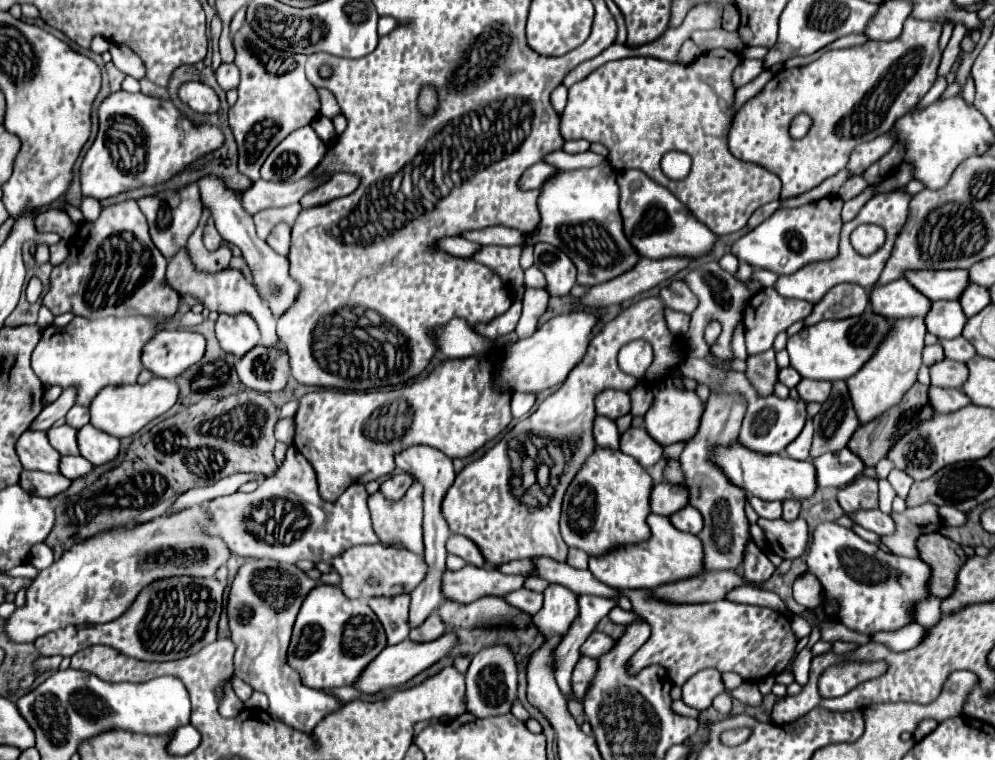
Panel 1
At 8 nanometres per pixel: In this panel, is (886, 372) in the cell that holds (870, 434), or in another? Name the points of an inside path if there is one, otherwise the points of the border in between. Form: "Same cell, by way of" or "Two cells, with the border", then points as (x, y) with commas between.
Two cells, with the border (859, 425), (869, 424), (869, 421), (881, 416), (887, 409), (899, 404), (899, 401), (902, 401), (903, 395), (906, 395), (906, 392), (917, 381)

